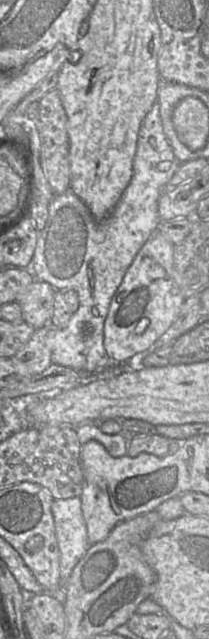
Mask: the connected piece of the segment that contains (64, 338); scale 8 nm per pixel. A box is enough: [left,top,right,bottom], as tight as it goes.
[30,102,180,372]

